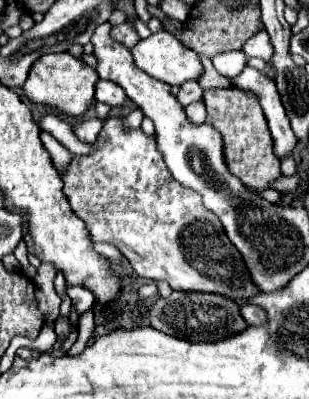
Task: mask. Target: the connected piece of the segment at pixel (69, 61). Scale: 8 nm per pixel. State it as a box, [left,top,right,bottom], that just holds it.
[24,52,100,118]

